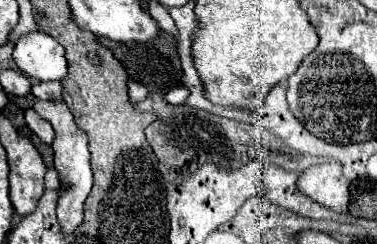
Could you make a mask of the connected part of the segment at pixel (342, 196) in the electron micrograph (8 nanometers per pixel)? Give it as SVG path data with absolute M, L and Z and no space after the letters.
M318 164L300 172L298 190L306 192L312 200L330 206L336 212L346 212L350 204L348 180L342 174L342 164Z

